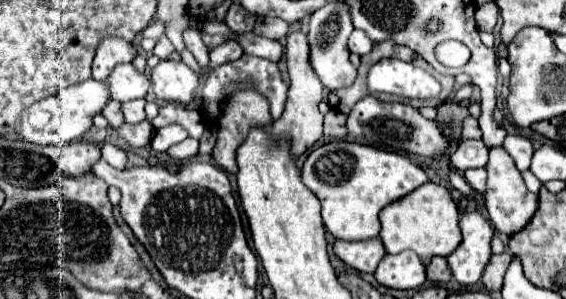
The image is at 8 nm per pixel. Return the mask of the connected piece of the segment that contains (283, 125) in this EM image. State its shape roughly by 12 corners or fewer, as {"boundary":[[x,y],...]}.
{"boundary":[[303,31],[285,39],[289,93],[271,133],[295,157],[323,137],[323,85]]}

